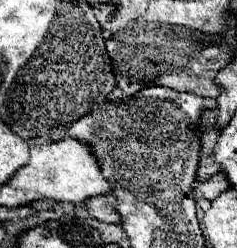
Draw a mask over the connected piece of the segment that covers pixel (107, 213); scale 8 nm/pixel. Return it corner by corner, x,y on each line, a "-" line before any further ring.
98,195
84,201
88,213
104,223
118,223
118,213
114,211
114,197
112,195

